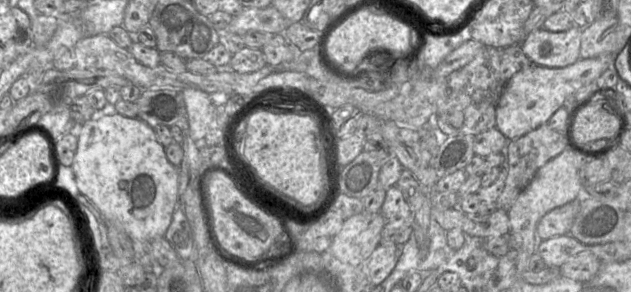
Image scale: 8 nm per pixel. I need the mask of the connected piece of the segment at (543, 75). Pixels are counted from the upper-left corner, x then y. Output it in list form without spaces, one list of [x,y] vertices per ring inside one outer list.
[[[615,55],[580,58],[576,63],[563,68],[549,68],[531,64],[506,83],[496,107],[496,128],[508,140],[515,140],[528,132],[548,123],[551,116],[562,107],[567,99],[580,88],[596,82],[598,77],[612,64]]]

